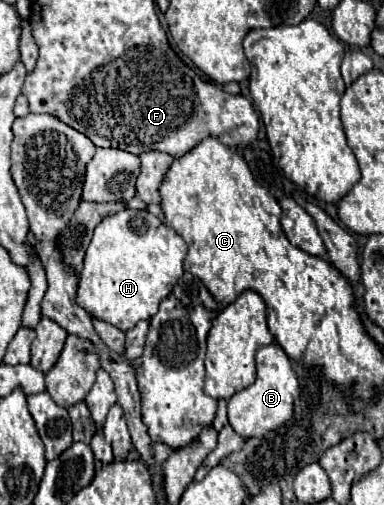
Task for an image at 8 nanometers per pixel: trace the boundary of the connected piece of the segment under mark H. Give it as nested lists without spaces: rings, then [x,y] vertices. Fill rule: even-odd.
[[[120,210],[114,216],[106,216],[94,230],[92,242],[84,256],[84,268],[78,280],[76,302],[94,318],[104,320],[118,330],[126,332],[140,320],[150,320],[158,312],[158,304],[172,292],[174,284],[184,274],[186,242],[170,230],[160,218],[148,210]]]

